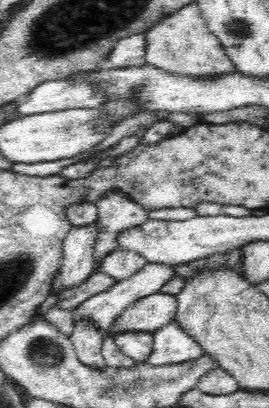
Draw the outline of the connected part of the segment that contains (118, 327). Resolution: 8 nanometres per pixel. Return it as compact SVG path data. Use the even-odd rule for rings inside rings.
M164 292L147 295L122 312L112 323L108 335L127 331L154 333L176 319L177 307L175 295Z

